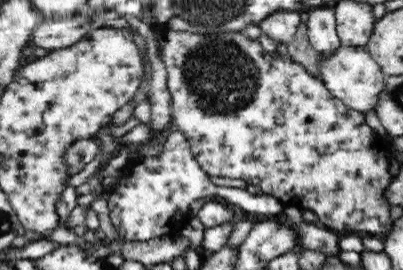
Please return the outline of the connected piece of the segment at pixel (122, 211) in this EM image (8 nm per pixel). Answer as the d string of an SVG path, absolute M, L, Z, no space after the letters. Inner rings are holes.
M173 130L163 144L163 151L150 159L143 159L138 162L132 169L128 177L123 182L119 182L108 192L108 208L110 211L111 223L117 228L122 241L147 241L161 236L174 236L173 229L179 227L177 217L179 215L188 217L189 205L192 201L211 197L211 195L219 195L224 197L227 203L240 205L246 214L258 214L260 217L269 216L271 214L283 214L285 205L272 195L262 194L253 195L247 192L246 189L239 187L223 187L215 185L211 182L210 176L198 164L198 161L193 157L189 140L181 130Z

